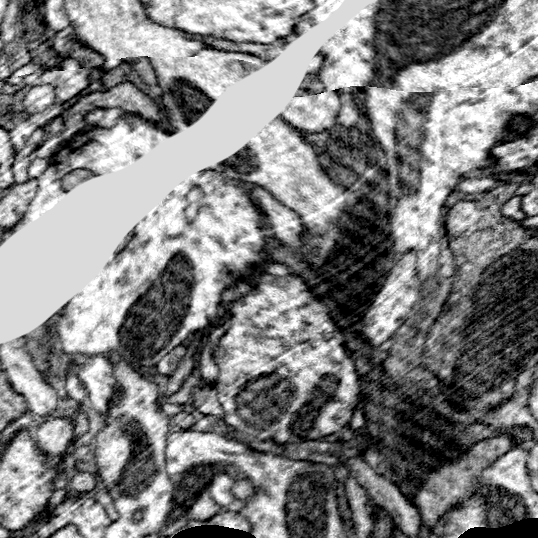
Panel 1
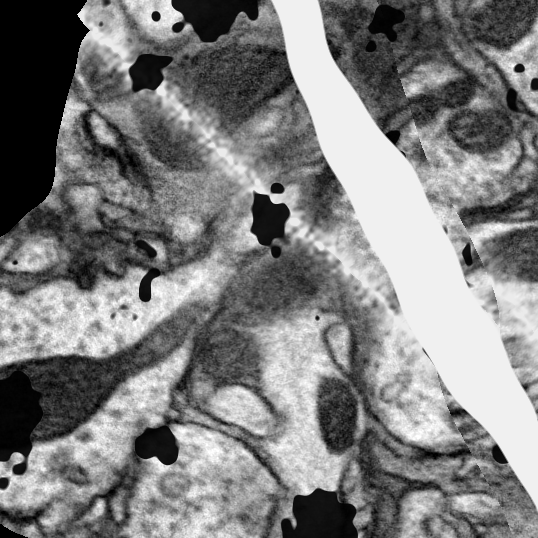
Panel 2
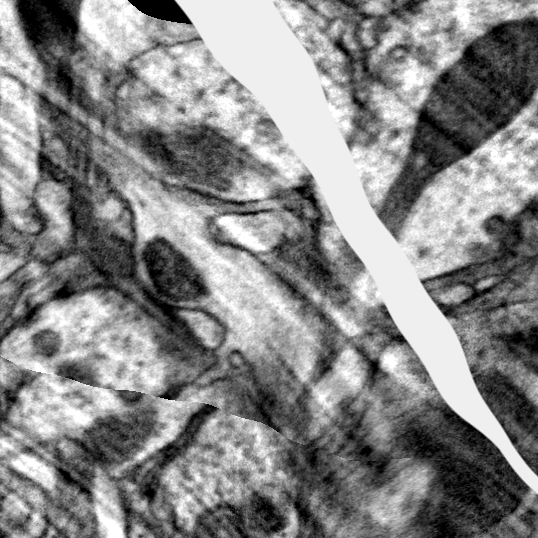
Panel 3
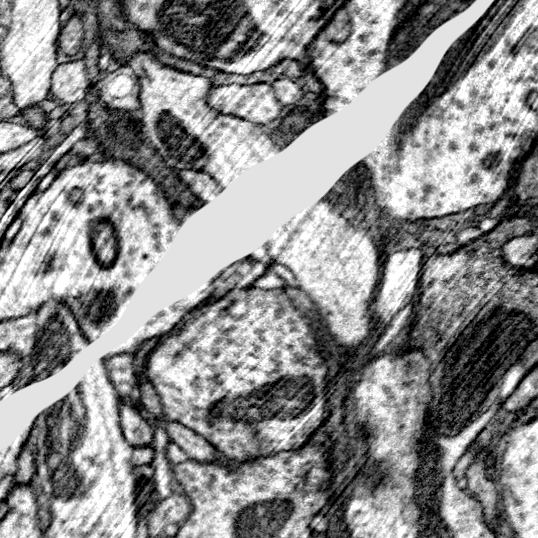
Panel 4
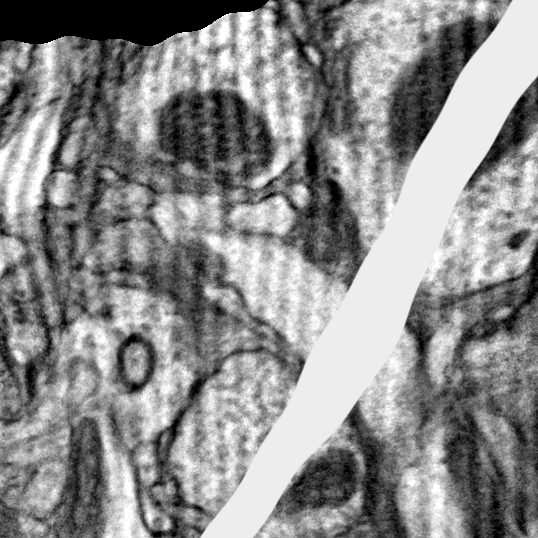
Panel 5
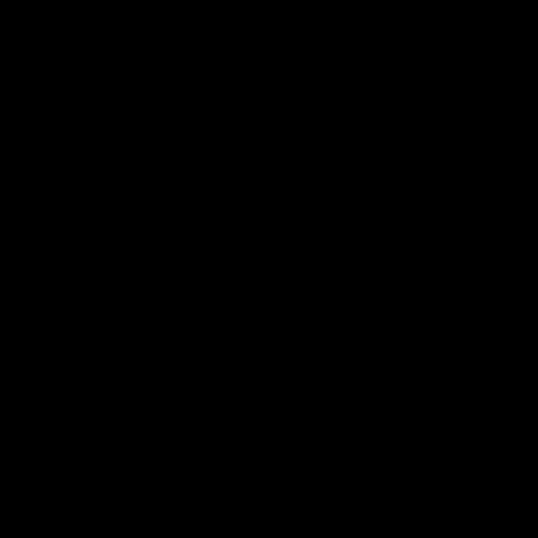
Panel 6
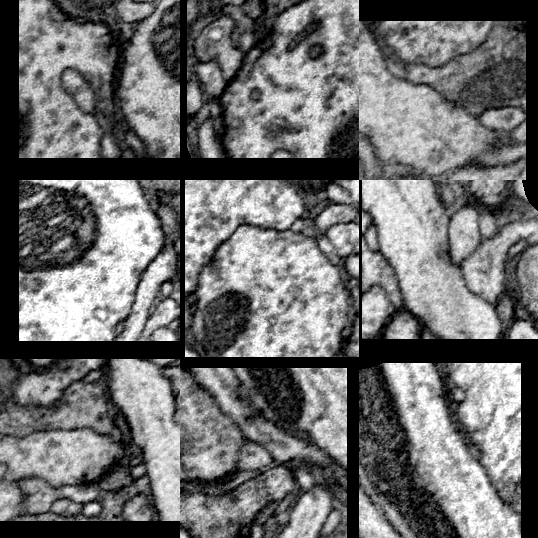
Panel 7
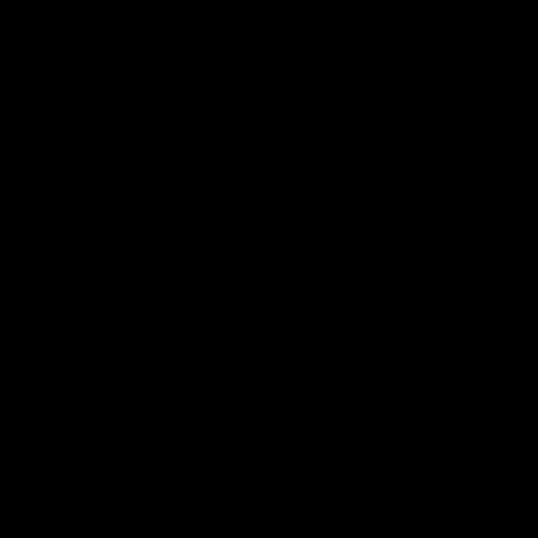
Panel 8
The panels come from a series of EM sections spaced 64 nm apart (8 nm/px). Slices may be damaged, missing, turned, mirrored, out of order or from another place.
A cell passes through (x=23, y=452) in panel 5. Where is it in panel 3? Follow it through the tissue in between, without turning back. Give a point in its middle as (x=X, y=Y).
(x=41, y=467)

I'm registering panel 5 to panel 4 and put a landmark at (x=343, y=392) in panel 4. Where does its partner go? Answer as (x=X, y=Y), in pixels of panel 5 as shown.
(x=386, y=478)

